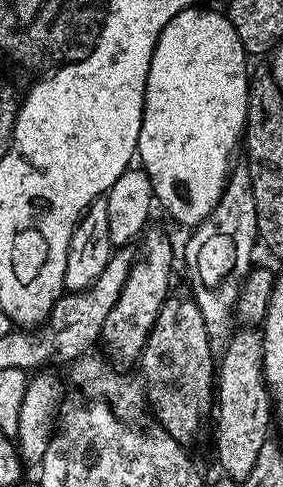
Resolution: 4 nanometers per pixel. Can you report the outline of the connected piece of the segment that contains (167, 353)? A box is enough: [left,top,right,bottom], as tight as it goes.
[140,294,215,446]

